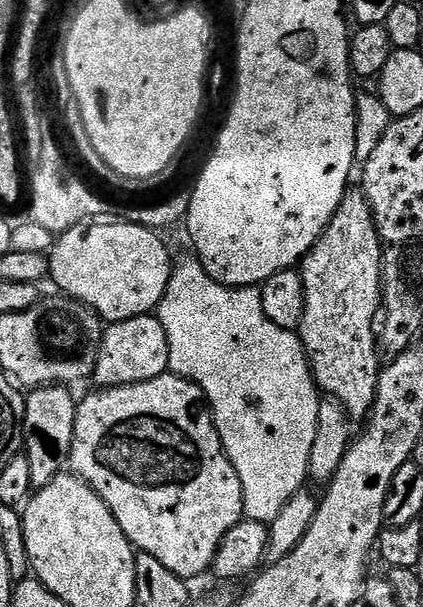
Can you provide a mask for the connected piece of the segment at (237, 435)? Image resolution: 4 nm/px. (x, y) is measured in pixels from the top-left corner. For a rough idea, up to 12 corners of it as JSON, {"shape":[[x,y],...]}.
{"shape":[[174,259],[169,370],[207,397],[270,523],[309,475],[321,391],[261,289]]}

